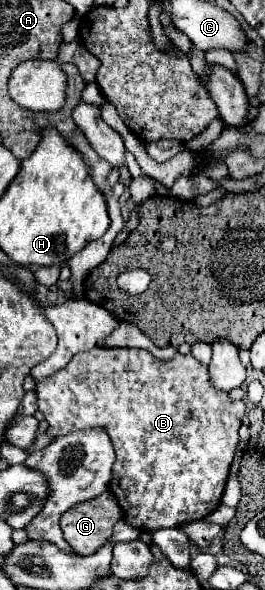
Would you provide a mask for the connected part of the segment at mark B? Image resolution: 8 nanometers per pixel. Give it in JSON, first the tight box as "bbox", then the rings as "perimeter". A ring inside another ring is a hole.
{"bbox":[35,347,247,531],"perimeter":[[[95,347],[77,353],[65,369],[39,381],[35,391],[39,395],[39,411],[49,423],[47,433],[51,437],[89,427],[107,429],[117,455],[109,489],[129,525],[141,531],[179,527],[199,521],[219,507],[247,405],[243,401],[231,403],[227,393],[213,389],[207,367],[193,359],[193,355],[177,353],[173,361],[159,361],[143,349]]]}

